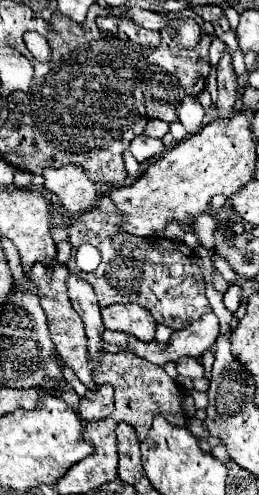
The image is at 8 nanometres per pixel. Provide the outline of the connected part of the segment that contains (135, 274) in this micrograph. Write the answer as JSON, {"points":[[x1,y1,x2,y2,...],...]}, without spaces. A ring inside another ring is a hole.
{"points":[[102,195,98,199,98,205,88,209,86,213,82,213,68,229,68,235,72,241,72,251,78,249,82,243,90,243,102,253,102,263,92,273,82,273,76,267,74,253,72,253,72,259,68,261,70,273,80,275,94,287,98,305,108,307,112,303,136,303,140,307,146,307,154,315,156,323,162,323,174,331,188,327,192,321,196,321,204,313,208,313,210,303,204,295,204,277,198,267,198,253,194,249,190,249,186,243,176,241,176,239,140,239,136,235,128,235,126,231,120,231,120,219,124,219,124,215,120,215,120,211,116,211,112,199,108,199,108,195]]}

